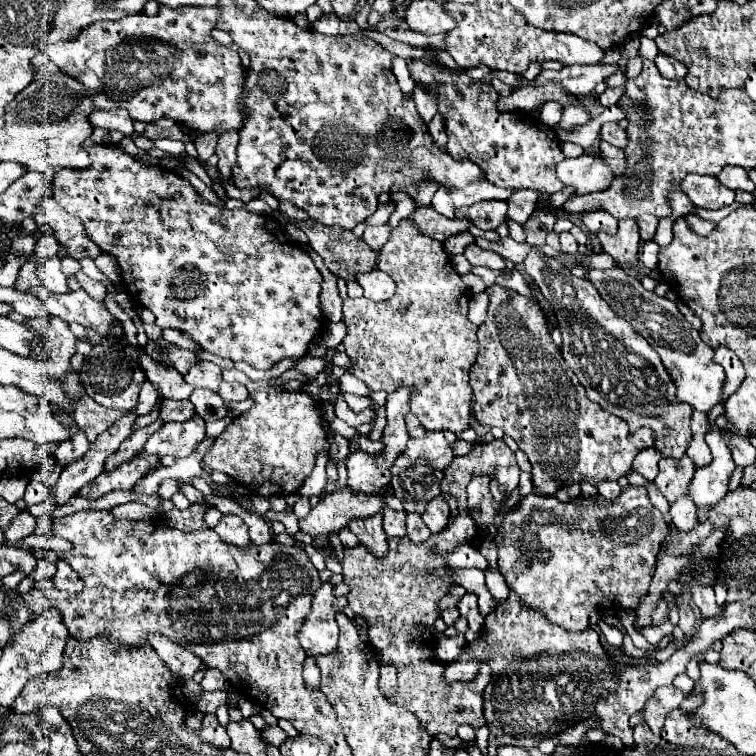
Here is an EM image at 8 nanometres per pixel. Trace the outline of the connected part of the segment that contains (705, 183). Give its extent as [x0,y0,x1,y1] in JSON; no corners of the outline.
[681,174,735,210]

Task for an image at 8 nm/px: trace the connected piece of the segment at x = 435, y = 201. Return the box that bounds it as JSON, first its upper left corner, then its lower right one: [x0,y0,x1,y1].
[431,186,455,218]

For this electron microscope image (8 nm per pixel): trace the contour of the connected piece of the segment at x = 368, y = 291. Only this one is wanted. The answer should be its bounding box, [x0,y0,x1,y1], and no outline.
[357,268,395,300]

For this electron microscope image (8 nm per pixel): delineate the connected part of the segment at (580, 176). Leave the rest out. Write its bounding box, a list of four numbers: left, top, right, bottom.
[557,154,613,196]

